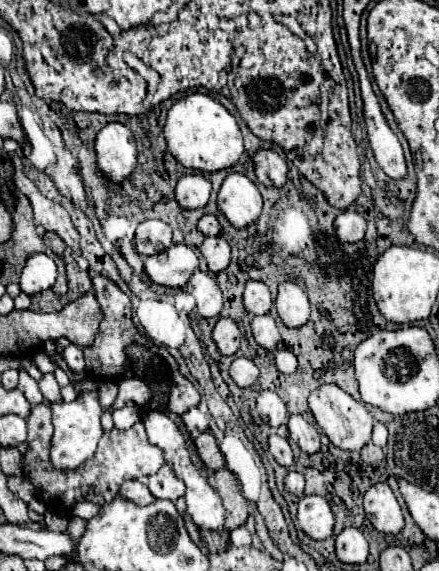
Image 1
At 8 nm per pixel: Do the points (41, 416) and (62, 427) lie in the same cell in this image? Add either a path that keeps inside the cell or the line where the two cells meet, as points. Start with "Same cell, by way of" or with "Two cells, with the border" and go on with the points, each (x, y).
Two cells, with the border (49, 403), (53, 424), (50, 460), (53, 467), (56, 467), (59, 471), (77, 469), (86, 460), (91, 459), (95, 455), (104, 431)

